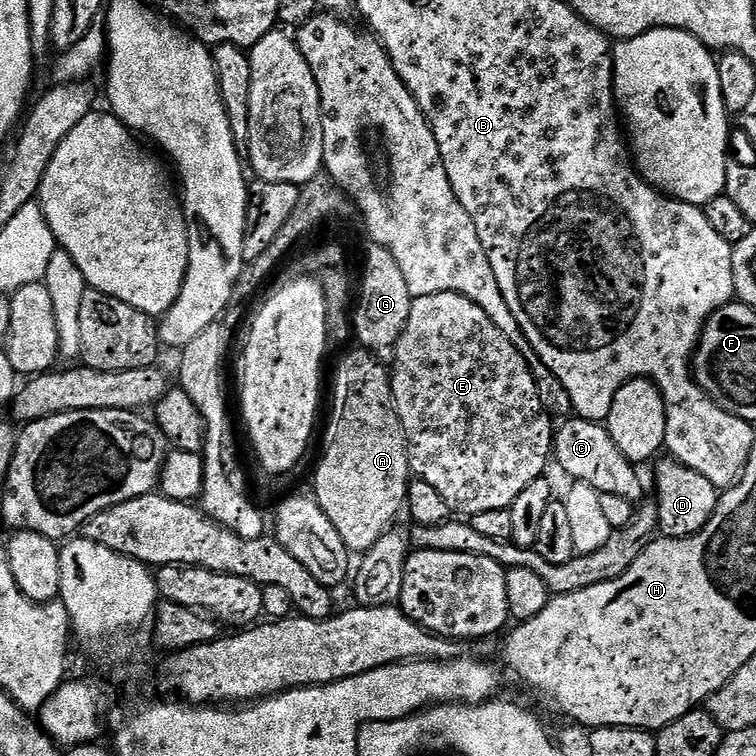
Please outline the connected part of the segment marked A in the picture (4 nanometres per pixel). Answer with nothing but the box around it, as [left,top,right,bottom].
[314,350,410,553]

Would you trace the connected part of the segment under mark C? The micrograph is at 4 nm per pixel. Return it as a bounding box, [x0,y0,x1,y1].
[554,418,645,502]

